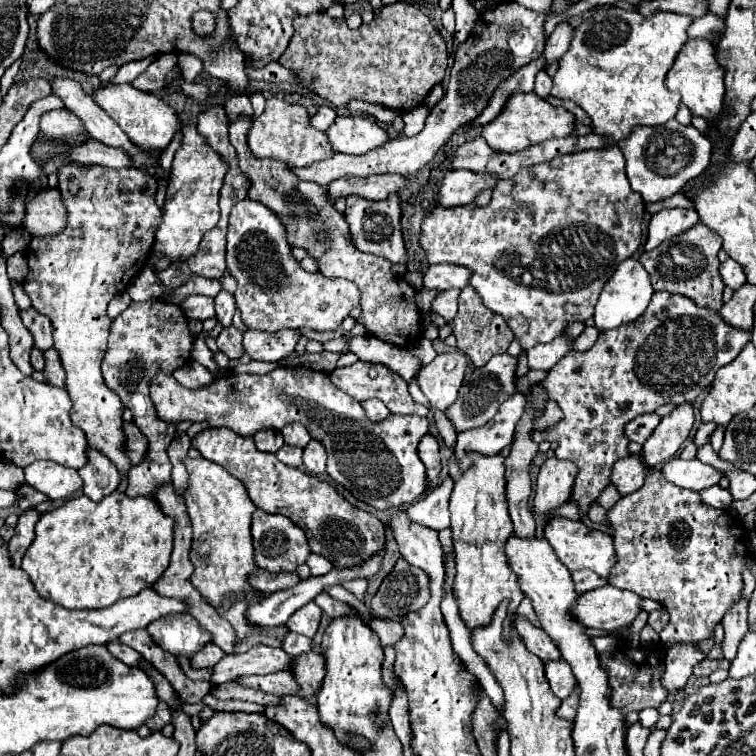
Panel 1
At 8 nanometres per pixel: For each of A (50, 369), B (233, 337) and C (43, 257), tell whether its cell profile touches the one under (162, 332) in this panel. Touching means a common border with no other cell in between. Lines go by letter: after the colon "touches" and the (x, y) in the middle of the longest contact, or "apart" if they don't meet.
A: apart
B: apart
C: touches (101, 364)

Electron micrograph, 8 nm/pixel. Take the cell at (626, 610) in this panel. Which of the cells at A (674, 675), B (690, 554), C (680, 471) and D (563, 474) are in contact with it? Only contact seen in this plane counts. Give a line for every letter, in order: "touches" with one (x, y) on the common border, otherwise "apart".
A: apart
B: touches (625, 589)
C: apart
D: apart

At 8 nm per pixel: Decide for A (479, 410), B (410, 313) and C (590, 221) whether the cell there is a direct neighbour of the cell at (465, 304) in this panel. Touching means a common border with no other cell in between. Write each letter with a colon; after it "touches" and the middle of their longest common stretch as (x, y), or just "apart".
A: touches (489, 359)
B: apart
C: touches (491, 309)

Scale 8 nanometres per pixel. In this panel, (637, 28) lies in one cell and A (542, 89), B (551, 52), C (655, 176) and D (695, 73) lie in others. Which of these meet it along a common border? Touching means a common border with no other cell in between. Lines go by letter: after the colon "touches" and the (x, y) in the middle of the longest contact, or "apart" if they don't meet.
A: touches (552, 86)
B: touches (569, 44)
C: touches (644, 125)
D: touches (669, 70)

